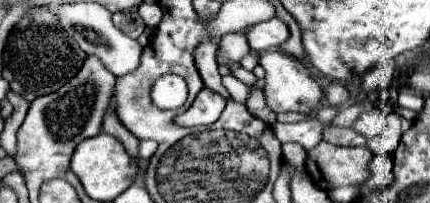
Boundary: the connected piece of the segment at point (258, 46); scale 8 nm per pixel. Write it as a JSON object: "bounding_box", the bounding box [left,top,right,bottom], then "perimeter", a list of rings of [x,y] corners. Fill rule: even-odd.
{"bounding_box":[248,18,290,50],"perimeter":[[[270,18],[266,22],[258,22],[248,32],[248,44],[252,50],[270,50],[278,48],[290,36],[288,26],[280,18]]]}

